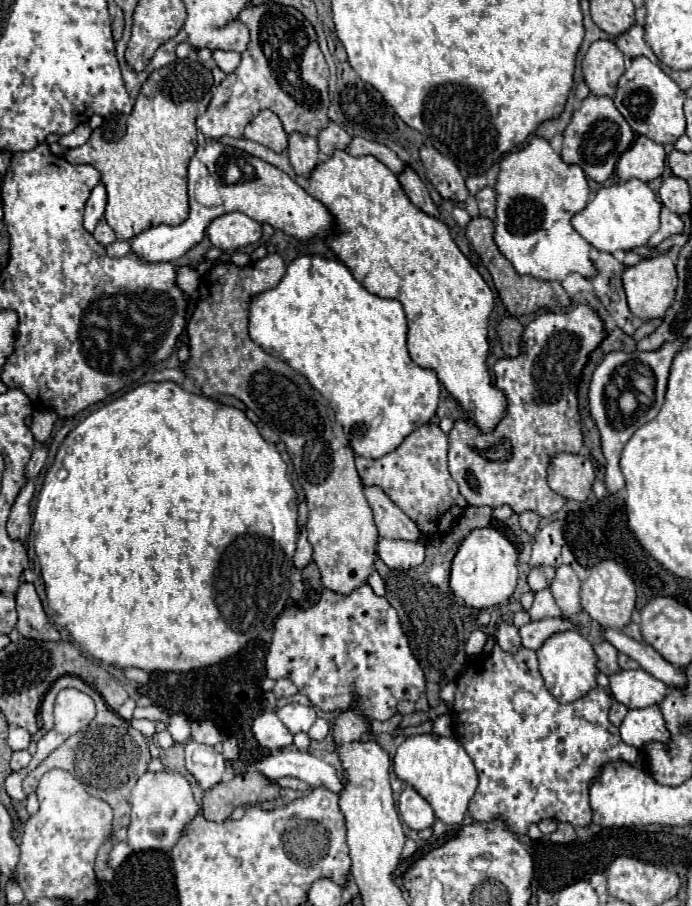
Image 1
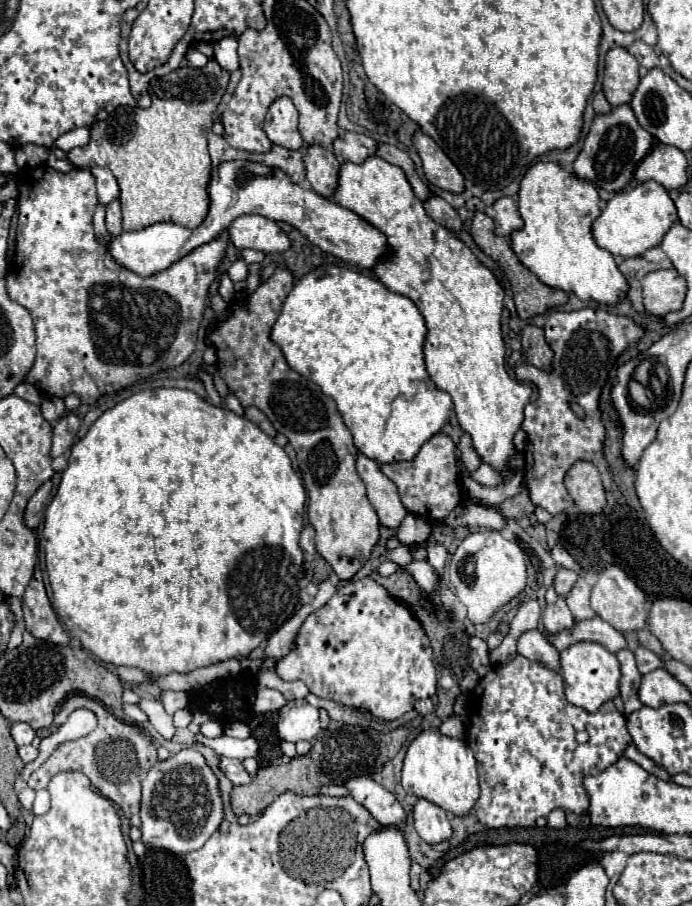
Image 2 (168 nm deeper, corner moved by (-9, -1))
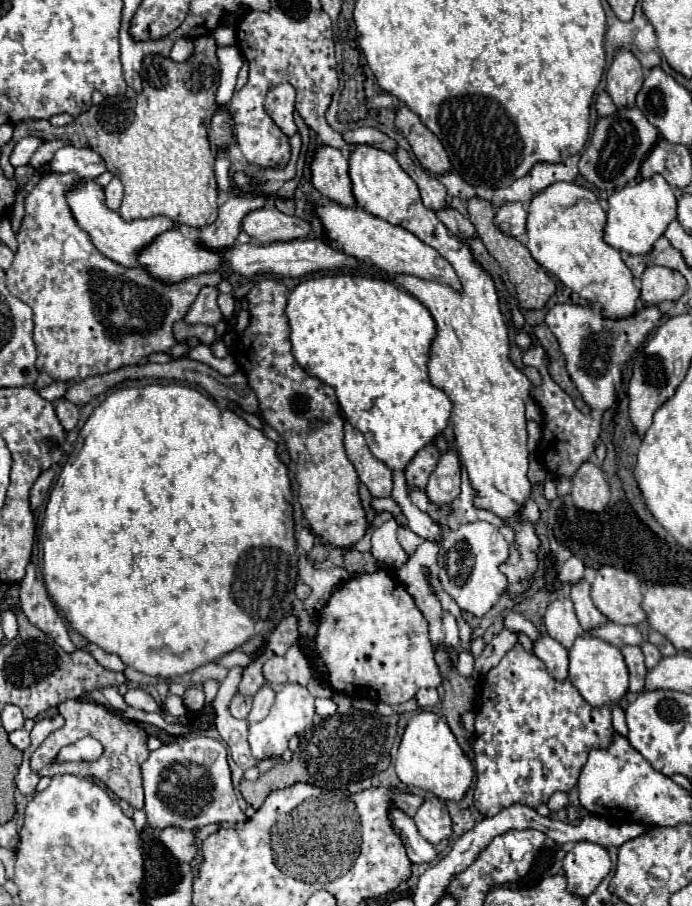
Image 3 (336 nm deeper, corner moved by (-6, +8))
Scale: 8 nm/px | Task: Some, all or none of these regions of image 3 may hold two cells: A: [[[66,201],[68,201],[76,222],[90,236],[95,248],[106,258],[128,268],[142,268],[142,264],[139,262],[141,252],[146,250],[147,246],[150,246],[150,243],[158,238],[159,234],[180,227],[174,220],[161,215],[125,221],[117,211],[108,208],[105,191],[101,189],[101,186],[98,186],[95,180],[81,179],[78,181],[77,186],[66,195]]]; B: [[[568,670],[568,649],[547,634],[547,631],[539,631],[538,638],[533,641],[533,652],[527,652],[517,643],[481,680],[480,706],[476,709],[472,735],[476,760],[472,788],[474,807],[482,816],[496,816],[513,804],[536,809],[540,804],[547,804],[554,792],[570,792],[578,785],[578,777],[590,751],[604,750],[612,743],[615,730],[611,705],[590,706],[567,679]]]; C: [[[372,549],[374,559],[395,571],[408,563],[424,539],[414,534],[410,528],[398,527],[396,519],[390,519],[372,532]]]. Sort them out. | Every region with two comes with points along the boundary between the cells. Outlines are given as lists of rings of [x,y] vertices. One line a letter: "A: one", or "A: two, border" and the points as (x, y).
A: one
B: two, border (532, 653), (545, 665), (545, 668), (551, 675), (557, 679), (566, 679)
C: two, border (399, 527), (396, 530), (397, 541), (409, 555)

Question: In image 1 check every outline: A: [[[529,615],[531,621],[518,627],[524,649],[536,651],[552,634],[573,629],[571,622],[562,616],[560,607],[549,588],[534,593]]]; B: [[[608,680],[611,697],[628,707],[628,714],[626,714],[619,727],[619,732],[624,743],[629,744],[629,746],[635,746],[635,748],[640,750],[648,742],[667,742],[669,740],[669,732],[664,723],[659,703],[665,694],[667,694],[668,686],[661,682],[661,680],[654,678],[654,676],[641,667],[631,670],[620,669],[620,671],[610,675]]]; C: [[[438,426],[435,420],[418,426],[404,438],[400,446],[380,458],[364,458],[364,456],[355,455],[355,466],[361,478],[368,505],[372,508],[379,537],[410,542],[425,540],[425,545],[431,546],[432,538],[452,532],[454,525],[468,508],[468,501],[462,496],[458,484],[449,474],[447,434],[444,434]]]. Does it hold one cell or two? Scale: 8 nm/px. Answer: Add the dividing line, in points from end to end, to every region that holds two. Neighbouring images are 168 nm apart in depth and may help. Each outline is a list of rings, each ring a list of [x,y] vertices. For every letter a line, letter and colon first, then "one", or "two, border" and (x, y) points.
A: two, border (561, 616), (545, 617), (531, 621)
B: two, border (658, 705), (654, 703), (645, 707), (628, 709)
C: two, border (364, 487), (370, 485), (379, 487), (429, 540)

